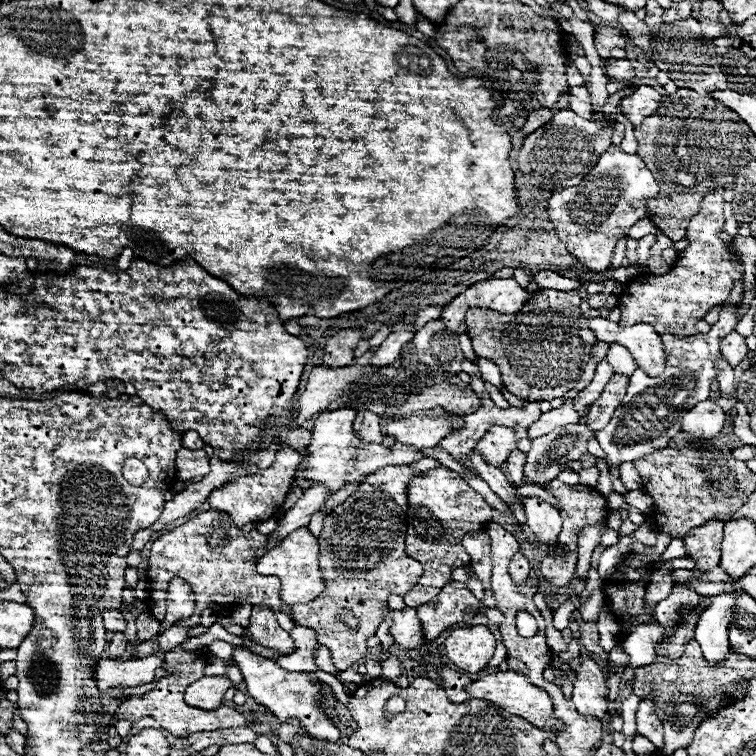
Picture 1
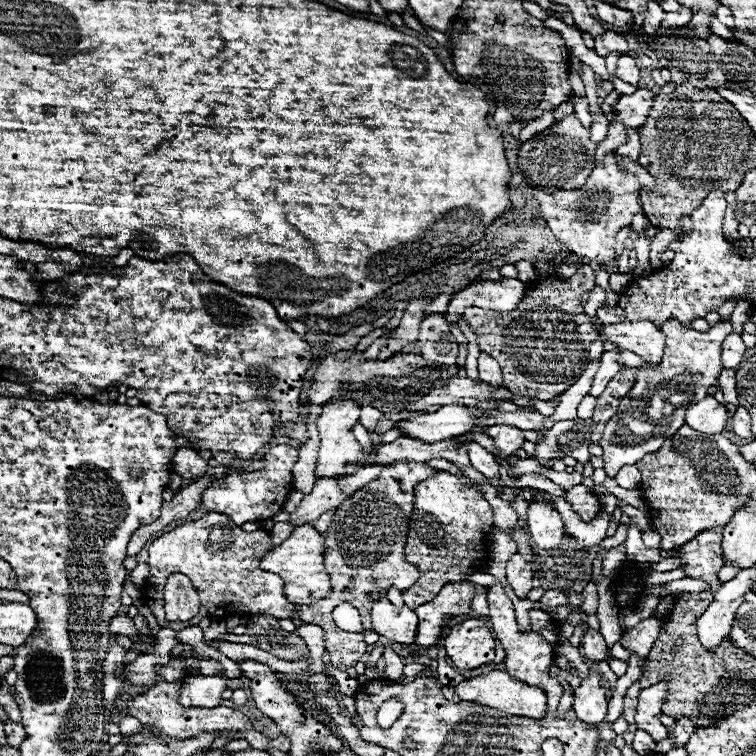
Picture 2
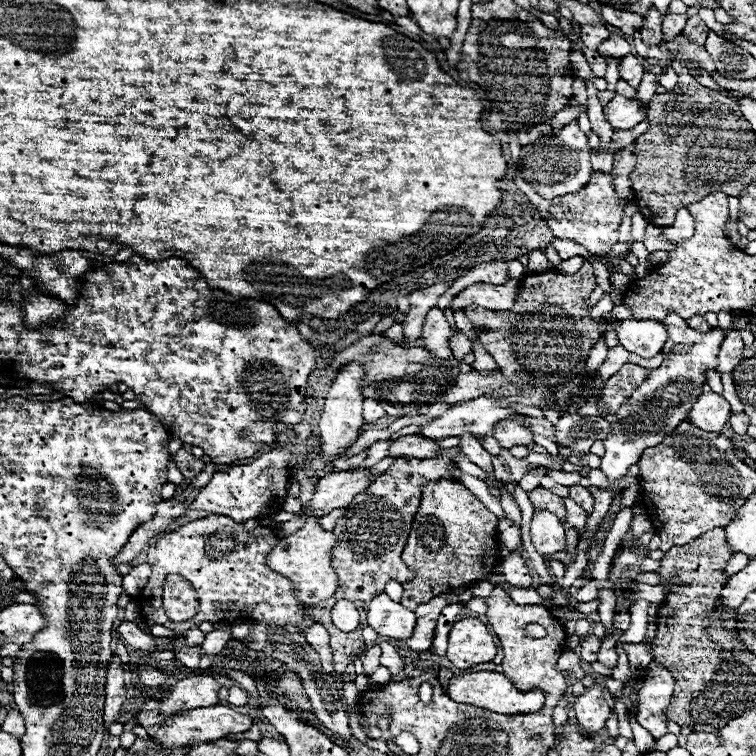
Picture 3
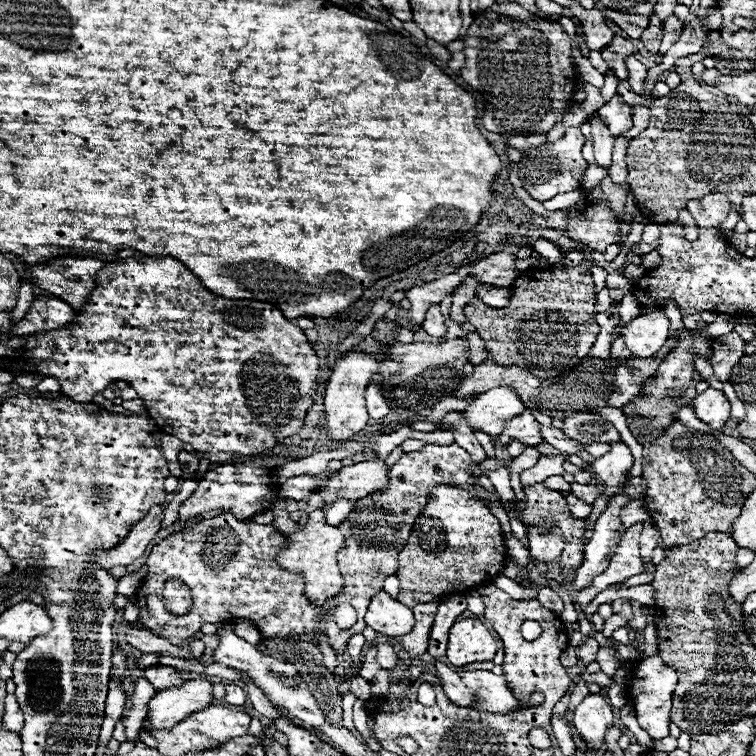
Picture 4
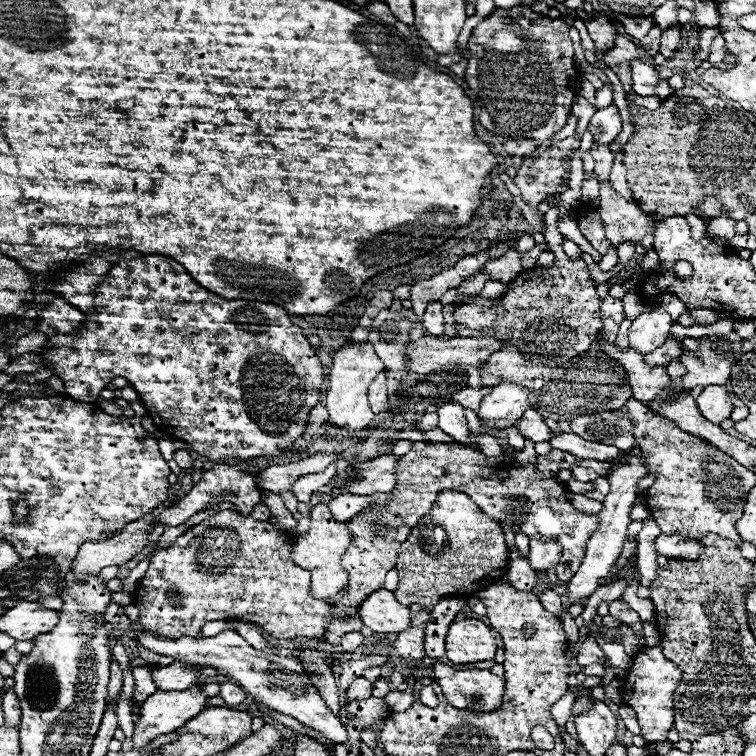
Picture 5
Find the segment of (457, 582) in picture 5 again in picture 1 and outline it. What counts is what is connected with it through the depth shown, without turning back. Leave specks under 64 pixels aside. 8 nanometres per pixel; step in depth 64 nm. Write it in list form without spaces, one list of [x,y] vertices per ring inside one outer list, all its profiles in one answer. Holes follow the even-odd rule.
[[[438,466],[436,470],[424,472],[422,478],[412,480],[412,488],[408,488],[408,530],[406,530],[406,554],[418,560],[424,566],[424,574],[418,584],[404,596],[406,606],[418,608],[426,604],[440,588],[450,582],[450,576],[456,568],[470,564],[470,556],[462,546],[462,538],[468,532],[486,530],[492,520],[492,508],[486,500],[468,486],[468,482],[452,472],[446,466]]]

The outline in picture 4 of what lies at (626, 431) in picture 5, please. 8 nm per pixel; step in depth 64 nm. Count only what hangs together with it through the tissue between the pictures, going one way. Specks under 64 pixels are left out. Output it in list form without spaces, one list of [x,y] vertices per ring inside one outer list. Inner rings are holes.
[[[580,412],[574,416],[566,416],[562,420],[566,420],[562,432],[566,432],[566,436],[580,440],[582,444],[590,444],[590,440],[604,440],[604,442],[622,440],[620,432],[596,412]]]

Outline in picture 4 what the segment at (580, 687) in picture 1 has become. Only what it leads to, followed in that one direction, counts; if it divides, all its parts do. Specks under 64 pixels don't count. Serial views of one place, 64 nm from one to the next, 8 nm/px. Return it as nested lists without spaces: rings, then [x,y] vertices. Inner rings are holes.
[[[588,694],[576,706],[574,726],[592,752],[604,746],[604,736],[610,724],[614,724],[614,714],[610,704],[604,702],[602,694]]]

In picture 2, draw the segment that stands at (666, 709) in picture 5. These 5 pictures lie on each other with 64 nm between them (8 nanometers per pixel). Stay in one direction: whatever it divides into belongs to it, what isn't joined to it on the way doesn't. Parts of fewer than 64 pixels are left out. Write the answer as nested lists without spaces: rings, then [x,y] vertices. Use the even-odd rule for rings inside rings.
[[[658,682],[640,690],[640,702],[636,708],[636,724],[640,730],[646,730],[656,742],[668,736],[668,728],[660,722],[662,704],[668,694],[668,682]]]

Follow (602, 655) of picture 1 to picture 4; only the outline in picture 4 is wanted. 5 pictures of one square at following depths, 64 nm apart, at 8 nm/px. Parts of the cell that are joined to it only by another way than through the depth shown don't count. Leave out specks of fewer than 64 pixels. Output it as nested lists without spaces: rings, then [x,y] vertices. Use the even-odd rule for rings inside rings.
[[[586,638],[586,640],[580,644],[580,648],[578,648],[578,660],[580,660],[582,664],[594,662],[598,648],[600,648],[600,646],[598,646],[598,642],[596,642],[594,638]]]

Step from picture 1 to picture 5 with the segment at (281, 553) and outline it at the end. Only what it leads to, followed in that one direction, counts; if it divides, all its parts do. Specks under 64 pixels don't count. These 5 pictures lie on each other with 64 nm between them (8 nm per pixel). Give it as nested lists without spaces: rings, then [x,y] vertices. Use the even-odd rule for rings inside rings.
[[[324,502],[312,506],[310,516],[312,516],[312,526],[304,536],[298,538],[298,542],[294,542],[292,560],[300,568],[306,568],[312,574],[312,588],[310,588],[312,596],[332,598],[348,584],[348,572],[340,566],[340,562],[344,552],[352,546],[352,532],[346,522],[338,522],[332,518],[330,508]]]

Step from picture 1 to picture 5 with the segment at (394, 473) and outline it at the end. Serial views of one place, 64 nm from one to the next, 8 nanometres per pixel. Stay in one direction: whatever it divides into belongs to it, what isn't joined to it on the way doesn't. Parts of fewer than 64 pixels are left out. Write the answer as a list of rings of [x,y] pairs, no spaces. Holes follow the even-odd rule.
[[[430,444],[422,454],[410,450],[402,456],[396,474],[396,488],[392,490],[394,500],[386,508],[372,508],[364,514],[358,514],[348,522],[352,528],[352,546],[342,558],[342,566],[350,574],[350,582],[346,586],[346,594],[342,594],[336,600],[336,606],[348,606],[346,612],[352,616],[348,620],[334,618],[328,626],[326,640],[330,644],[338,644],[340,638],[346,632],[358,632],[362,628],[356,604],[368,596],[368,592],[374,592],[376,588],[382,588],[384,576],[388,570],[396,566],[396,556],[400,550],[400,544],[408,538],[410,530],[420,522],[422,516],[426,516],[432,510],[432,504],[436,502],[436,496],[444,492],[446,488],[460,488],[460,492],[468,494],[488,516],[492,516],[500,524],[508,524],[512,532],[522,532],[528,538],[538,540],[558,540],[564,548],[562,560],[556,566],[556,576],[560,582],[568,582],[574,572],[580,568],[586,542],[594,534],[594,530],[600,526],[600,518],[596,514],[584,514],[578,512],[572,504],[572,492],[566,484],[552,478],[538,478],[538,470],[534,464],[526,464],[524,468],[514,466],[500,466],[488,474],[488,478],[482,478],[486,456],[480,451],[460,444]]]

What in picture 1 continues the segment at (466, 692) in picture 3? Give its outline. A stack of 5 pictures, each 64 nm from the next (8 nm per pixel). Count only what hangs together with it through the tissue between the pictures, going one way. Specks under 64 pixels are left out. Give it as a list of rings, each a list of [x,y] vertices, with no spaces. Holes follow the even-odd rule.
[[[494,672],[494,674],[486,674],[480,676],[478,680],[474,680],[472,684],[464,686],[464,690],[470,694],[470,698],[478,698],[478,700],[488,700],[500,708],[504,708],[510,714],[522,716],[526,720],[530,720],[532,724],[536,724],[538,728],[544,730],[552,730],[552,728],[560,728],[560,720],[554,718],[552,712],[552,700],[548,696],[548,692],[544,692],[542,688],[534,686],[528,682],[526,676],[520,676],[518,672]]]

